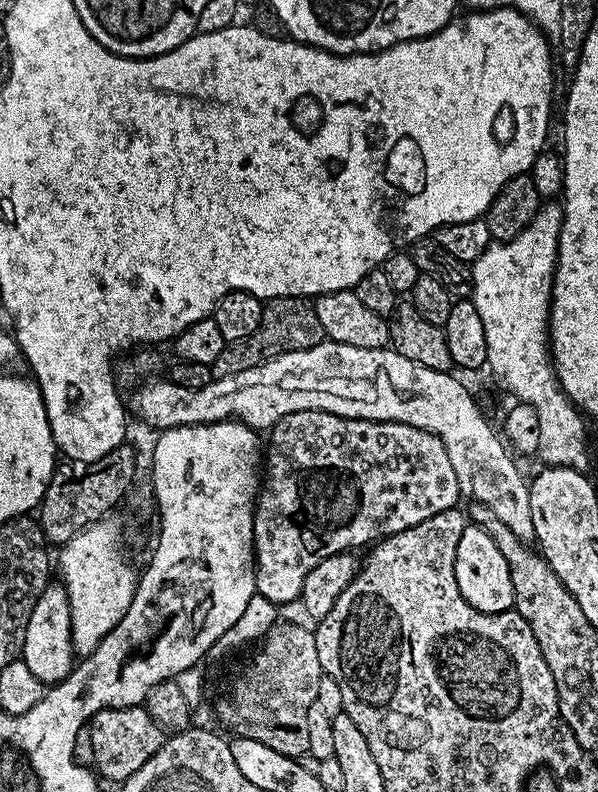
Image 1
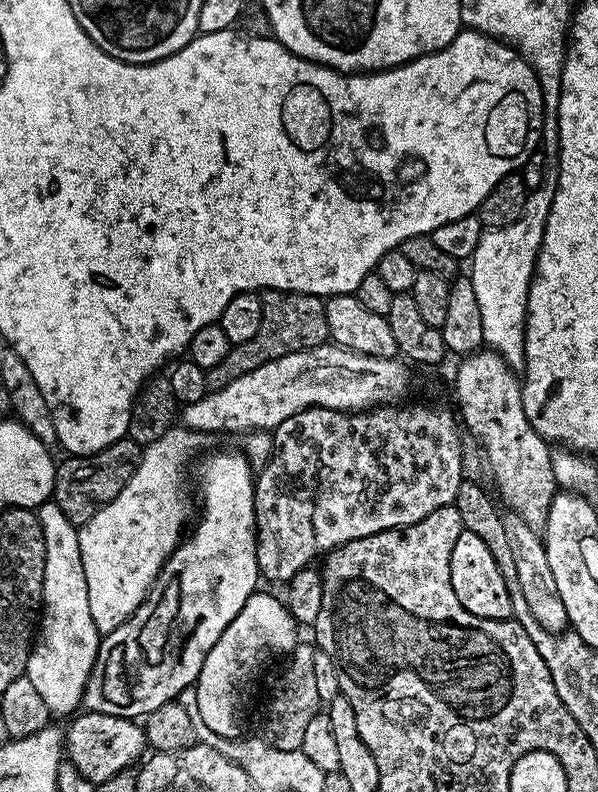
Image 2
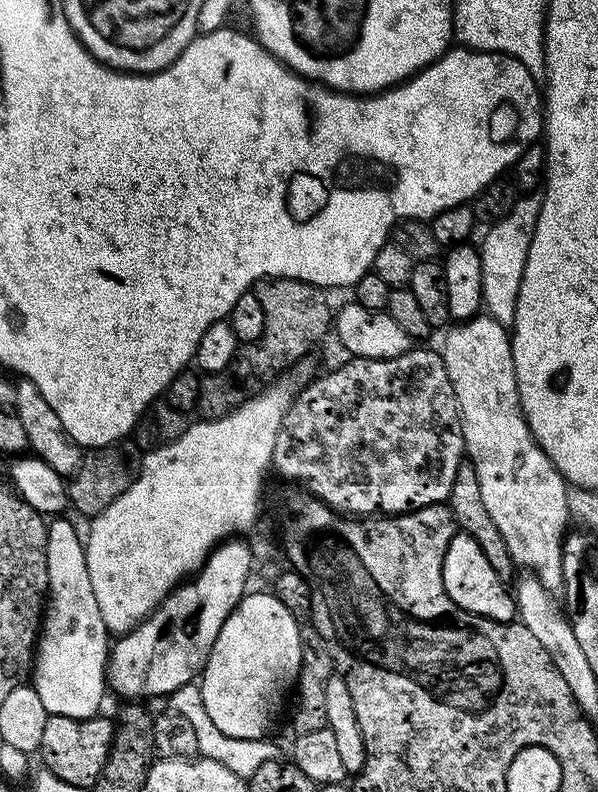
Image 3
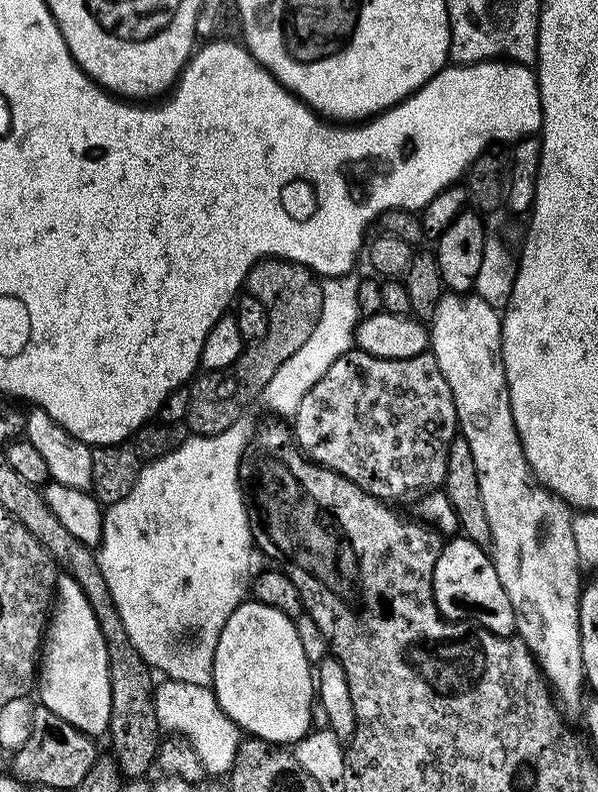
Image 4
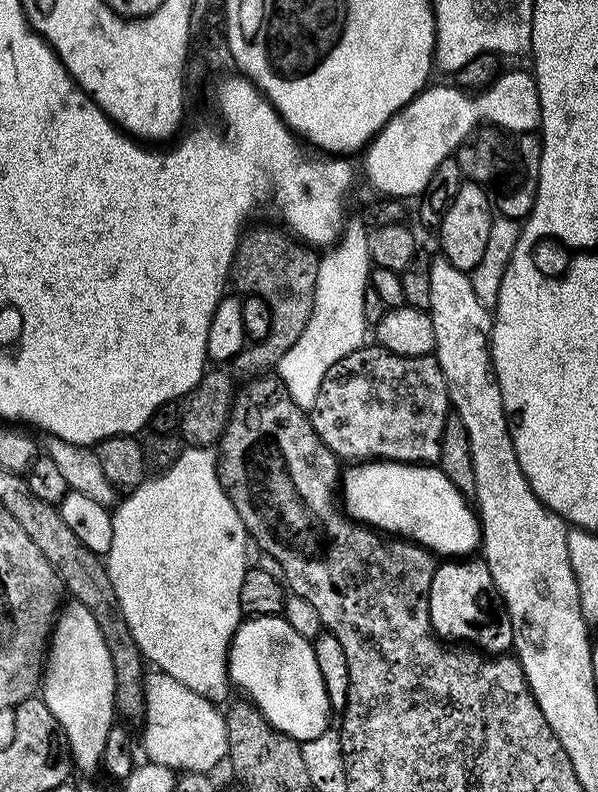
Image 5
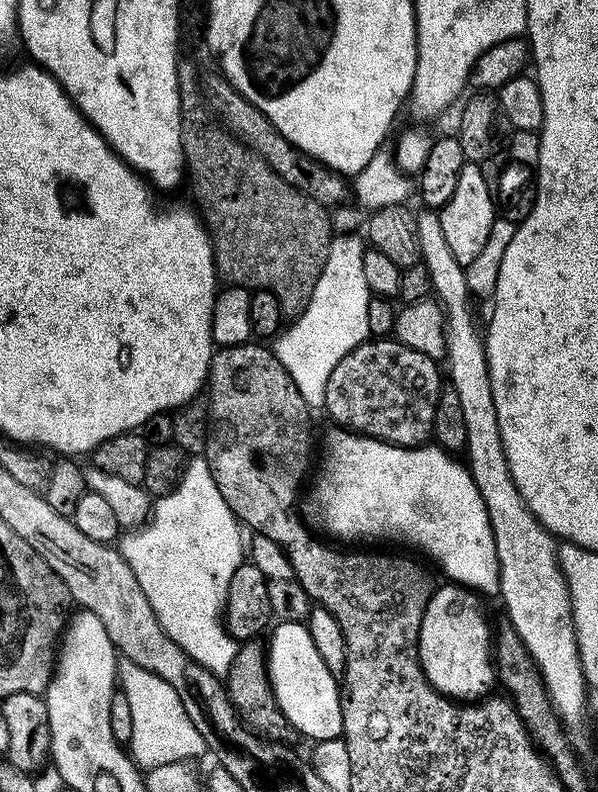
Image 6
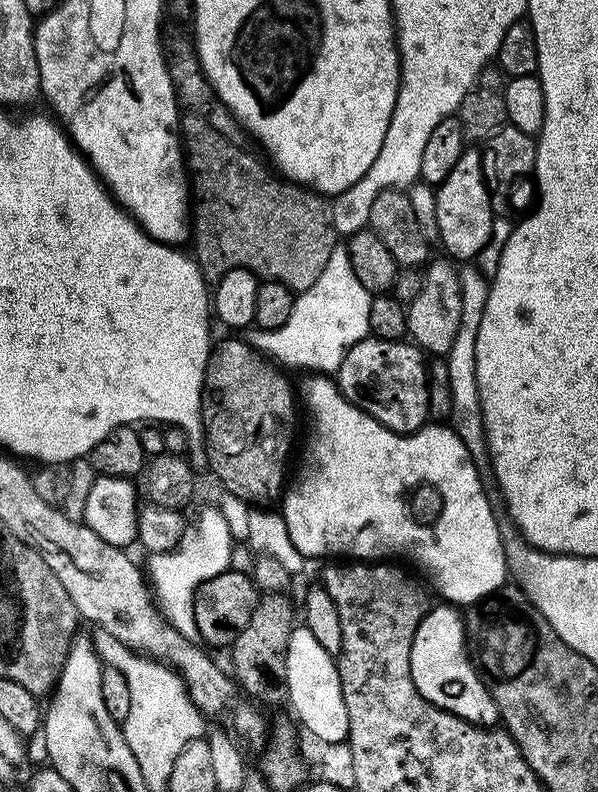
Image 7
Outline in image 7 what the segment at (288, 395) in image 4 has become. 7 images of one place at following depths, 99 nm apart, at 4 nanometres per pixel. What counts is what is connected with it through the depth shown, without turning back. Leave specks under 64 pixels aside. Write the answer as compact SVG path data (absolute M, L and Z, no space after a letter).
M338 244L314 285L296 296L286 324L274 331L254 328L248 336L261 353L281 365L312 368L308 370L316 374L335 374L344 355L369 335L371 297L350 266L347 247Z

